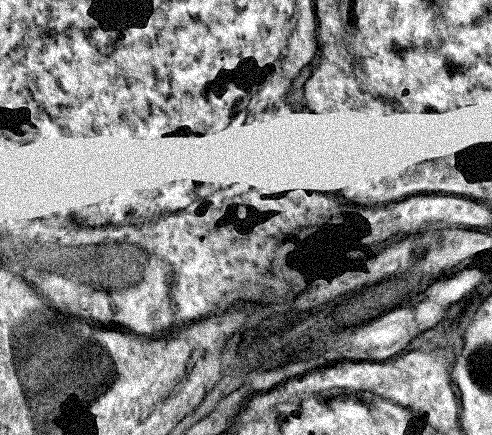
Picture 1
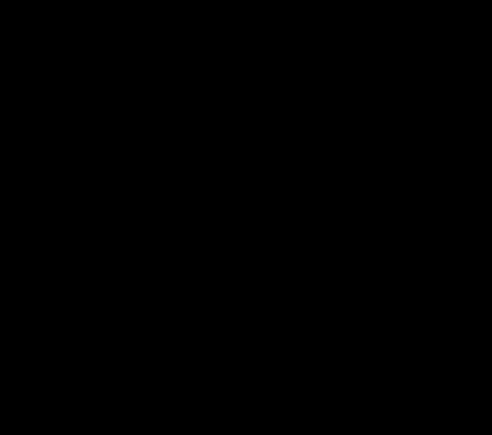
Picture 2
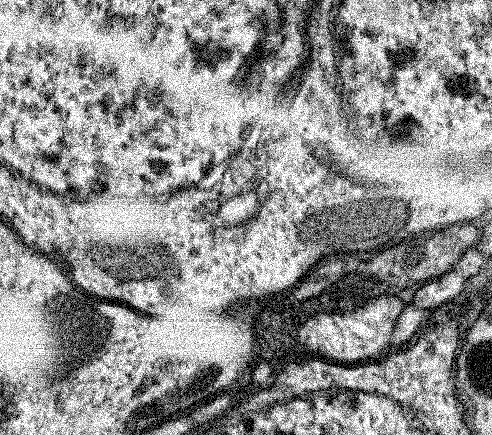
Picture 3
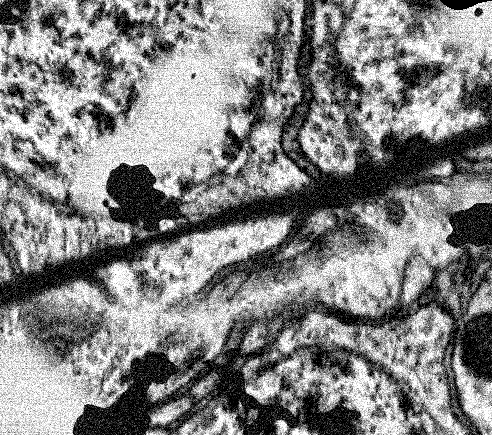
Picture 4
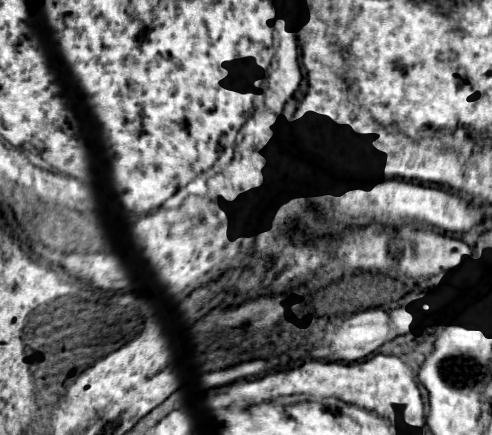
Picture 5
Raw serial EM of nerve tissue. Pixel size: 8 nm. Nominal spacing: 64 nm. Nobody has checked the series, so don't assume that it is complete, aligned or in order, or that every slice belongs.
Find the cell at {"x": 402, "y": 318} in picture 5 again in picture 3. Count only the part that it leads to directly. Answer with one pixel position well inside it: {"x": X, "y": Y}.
{"x": 406, "y": 326}

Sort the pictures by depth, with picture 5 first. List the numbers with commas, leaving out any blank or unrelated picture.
5, 1, 4, 3

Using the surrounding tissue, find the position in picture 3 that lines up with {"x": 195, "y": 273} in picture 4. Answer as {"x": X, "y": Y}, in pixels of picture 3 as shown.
{"x": 214, "y": 288}

